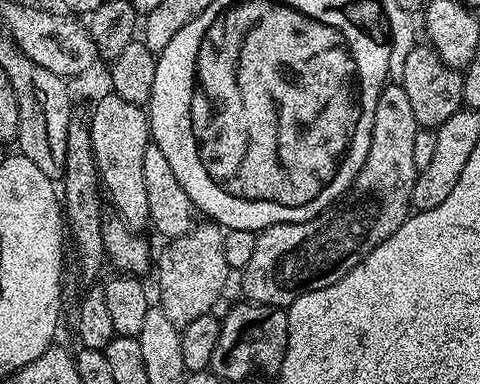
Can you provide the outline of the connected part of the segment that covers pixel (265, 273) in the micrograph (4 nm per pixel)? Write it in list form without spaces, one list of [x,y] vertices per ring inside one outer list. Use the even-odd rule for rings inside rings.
[[[389,82],[380,90],[376,102],[366,161],[350,188],[351,198],[356,200],[346,204],[341,211],[332,209],[323,215],[315,215],[310,221],[279,223],[259,232],[250,265],[246,265],[242,272],[243,298],[253,303],[287,309],[295,299],[302,297],[302,293],[326,289],[342,281],[342,277],[346,277],[346,273],[350,273],[354,265],[362,262],[375,247],[382,245],[382,241],[386,241],[396,232],[408,218],[412,207],[412,190],[418,174],[418,168],[414,165],[414,137],[417,130],[414,108],[410,106],[410,97],[406,97],[406,89],[399,82]]]

